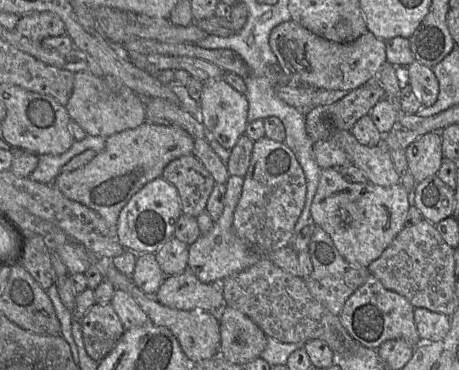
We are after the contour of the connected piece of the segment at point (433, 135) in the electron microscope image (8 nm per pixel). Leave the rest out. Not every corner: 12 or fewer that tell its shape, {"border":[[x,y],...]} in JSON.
{"border":[[440,132],[405,150],[416,183],[436,175],[443,161]]}

